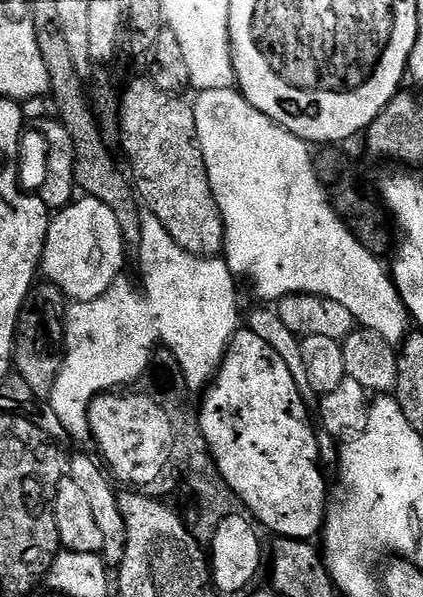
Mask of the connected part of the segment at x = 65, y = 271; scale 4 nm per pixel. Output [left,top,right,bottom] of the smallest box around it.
[41,196,124,302]

